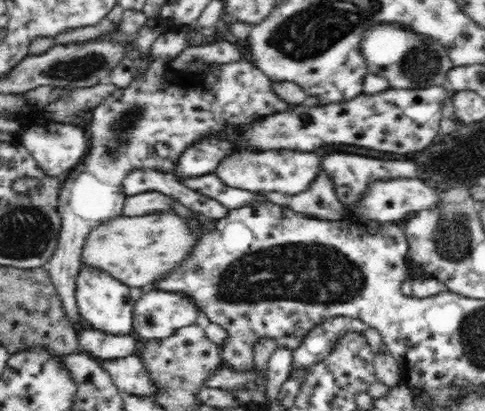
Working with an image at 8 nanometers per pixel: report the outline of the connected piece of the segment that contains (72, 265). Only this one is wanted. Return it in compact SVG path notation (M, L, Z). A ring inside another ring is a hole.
M183 26L181 30L164 29L156 42L151 47L151 54L155 60L148 66L144 73L139 73L135 68L132 72L132 80L125 88L116 88L108 99L104 99L93 113L93 120L86 127L89 135L88 153L84 155L82 161L74 166L63 176L63 187L60 189L58 201L58 215L60 216L60 233L58 244L52 257L44 265L44 269L50 274L57 295L63 303L63 310L73 323L80 321L78 306L76 305L76 275L79 275L81 263L81 251L84 251L84 244L87 235L102 222L107 222L123 213L123 205L127 195L123 192L124 177L131 171L137 169L152 169L158 172L172 172L182 152L192 143L200 142L204 138L238 139L240 131L244 127L256 122L256 119L265 118L268 115L289 111L291 105L286 103L272 91L272 80L256 65L242 59L220 64L215 70L208 71L202 81L196 83L196 87L166 87L162 91L156 89L156 71L158 67L164 65L164 59L170 55L179 55L189 45L187 32L189 27ZM162 141L170 146L169 156L160 158L156 154L154 145Z

